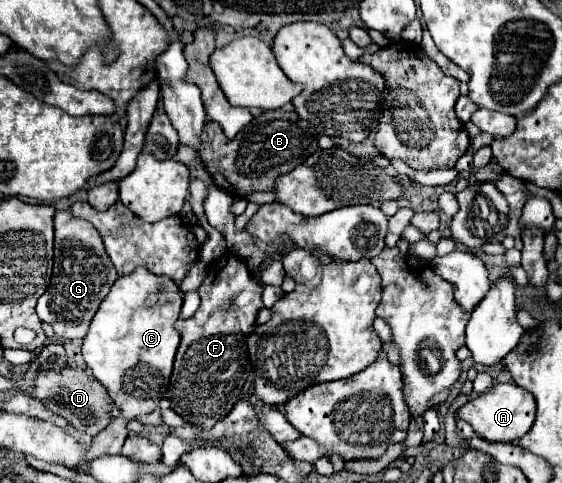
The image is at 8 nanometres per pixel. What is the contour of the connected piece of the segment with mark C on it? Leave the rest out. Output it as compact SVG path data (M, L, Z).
M135 268L131 274L115 280L113 288L95 312L83 340L83 360L91 368L93 376L107 388L123 416L113 420L107 430L93 438L89 450L93 456L101 456L101 452L121 452L129 434L125 428L127 420L149 414L159 406L179 348L179 332L173 324L179 318L181 306L183 292L171 278L157 276L147 268Z

